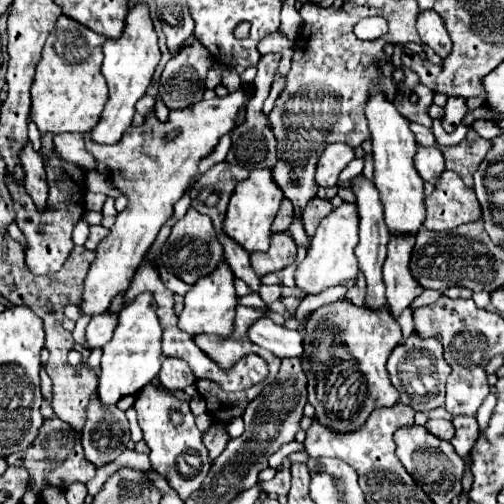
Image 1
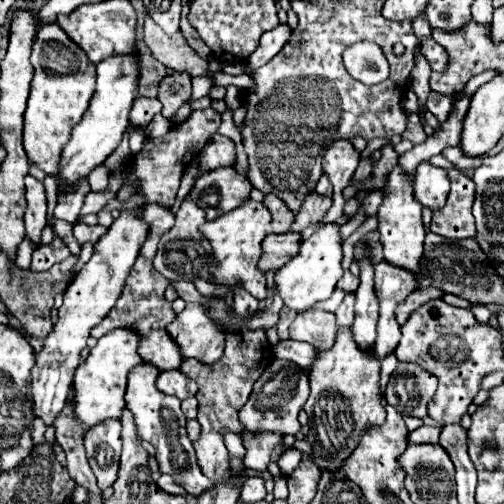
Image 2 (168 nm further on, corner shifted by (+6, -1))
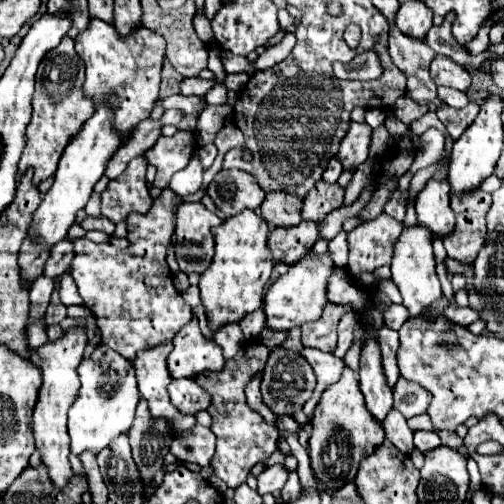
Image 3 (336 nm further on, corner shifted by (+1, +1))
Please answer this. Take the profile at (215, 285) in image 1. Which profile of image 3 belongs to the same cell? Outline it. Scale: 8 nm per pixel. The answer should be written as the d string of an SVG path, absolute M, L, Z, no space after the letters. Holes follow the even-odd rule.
M196 318L174 336L172 344L174 348L168 354L168 370L172 378L192 378L208 370L218 372L224 366L222 348L200 332Z

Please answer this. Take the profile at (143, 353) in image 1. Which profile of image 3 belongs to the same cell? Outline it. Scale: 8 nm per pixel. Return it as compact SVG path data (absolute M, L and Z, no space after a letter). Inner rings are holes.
M96 346L90 358L84 358L80 368L80 390L76 396L76 402L68 410L68 432L70 432L70 446L72 452L78 456L84 450L90 450L98 454L102 448L110 444L112 438L118 434L126 434L134 420L134 410L140 400L134 368L132 362L122 358L118 352Z

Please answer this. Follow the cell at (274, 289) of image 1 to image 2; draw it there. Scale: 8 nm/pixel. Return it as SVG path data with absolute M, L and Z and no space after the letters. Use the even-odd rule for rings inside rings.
M247 200L241 208L227 212L225 216L219 216L213 222L205 222L201 226L201 234L211 242L215 254L215 262L211 268L211 282L229 288L241 284L241 288L253 294L257 300L265 300L267 296L265 274L257 268L257 262L261 256L261 242L269 234L269 228L271 228L269 210L265 210L265 206L255 200Z

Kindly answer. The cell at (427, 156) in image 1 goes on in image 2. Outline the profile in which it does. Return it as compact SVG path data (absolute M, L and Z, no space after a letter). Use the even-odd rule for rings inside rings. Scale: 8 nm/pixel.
M421 162L417 166L417 176L415 176L415 186L413 186L415 200L421 206L435 212L445 206L447 194L449 194L447 170L435 168L429 162Z

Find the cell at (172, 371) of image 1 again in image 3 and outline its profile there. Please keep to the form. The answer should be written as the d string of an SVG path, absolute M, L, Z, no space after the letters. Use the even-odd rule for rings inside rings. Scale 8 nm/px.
M174 378L168 386L170 400L184 414L194 414L198 410L208 408L210 394L202 390L192 378Z

